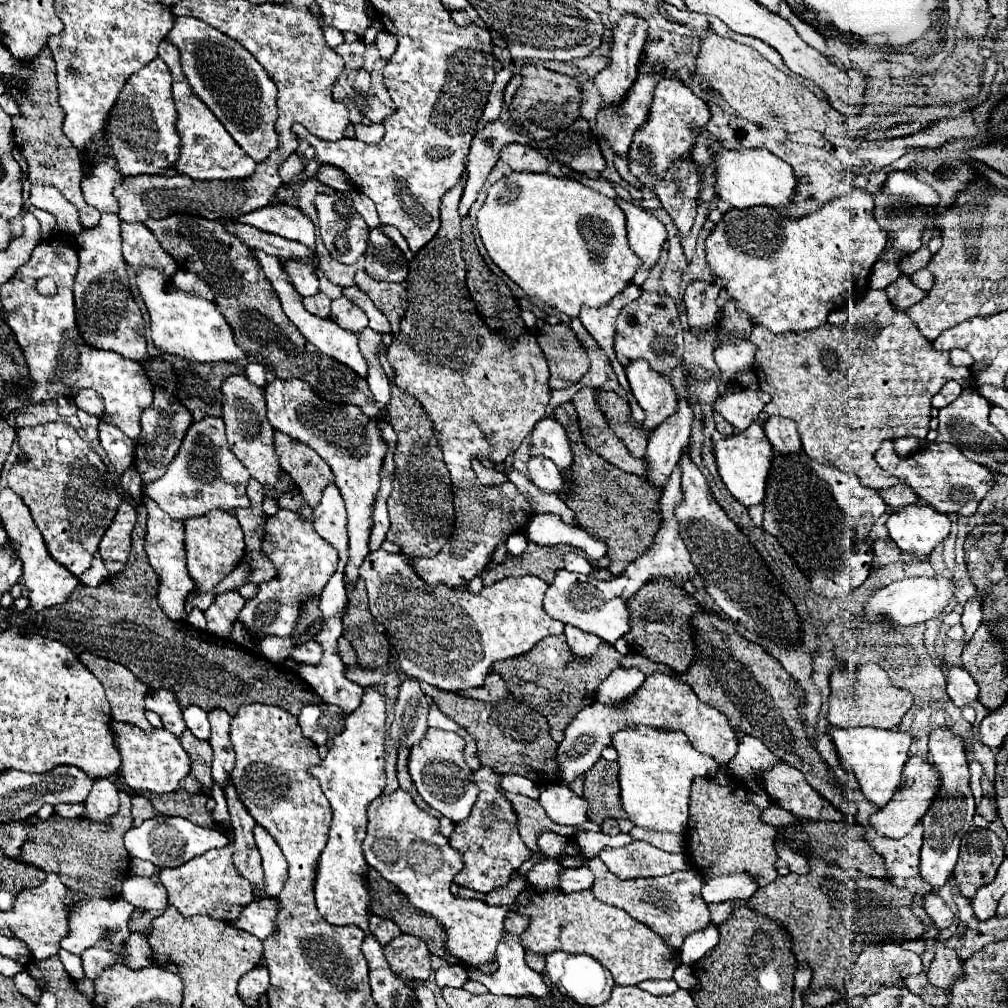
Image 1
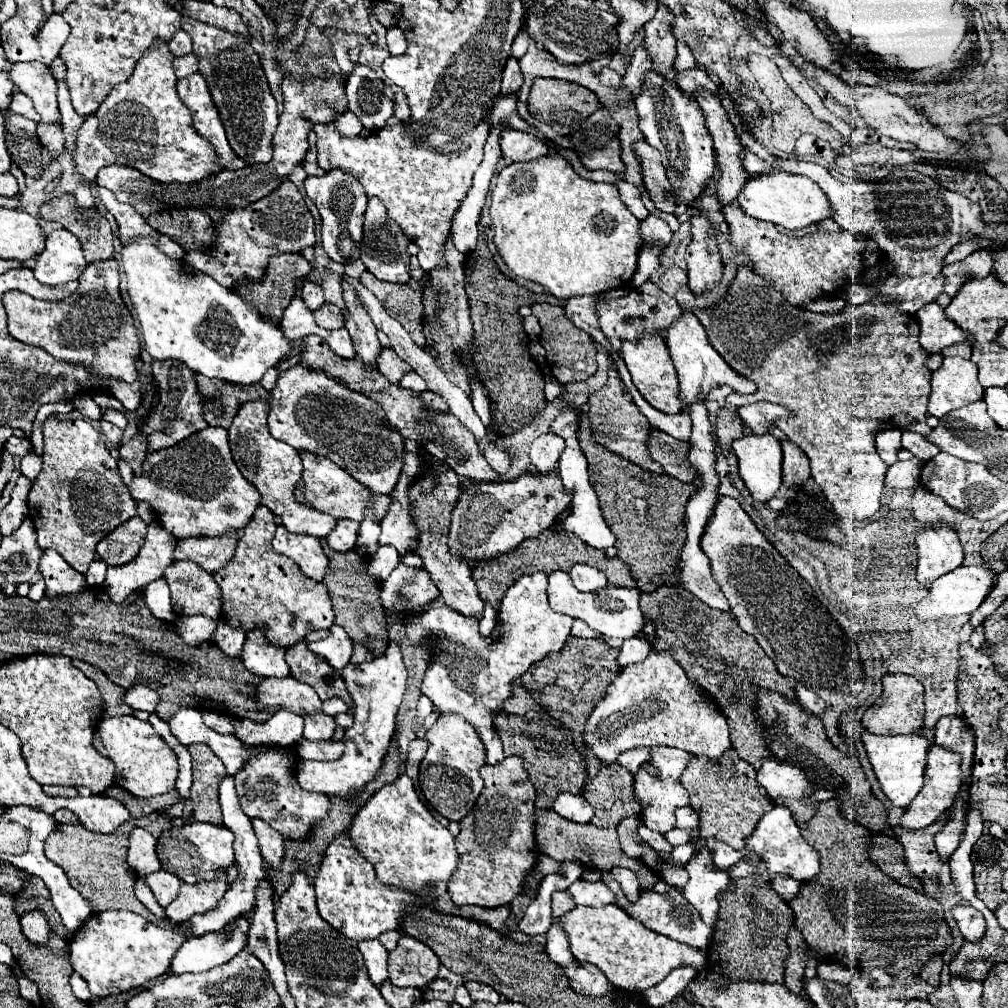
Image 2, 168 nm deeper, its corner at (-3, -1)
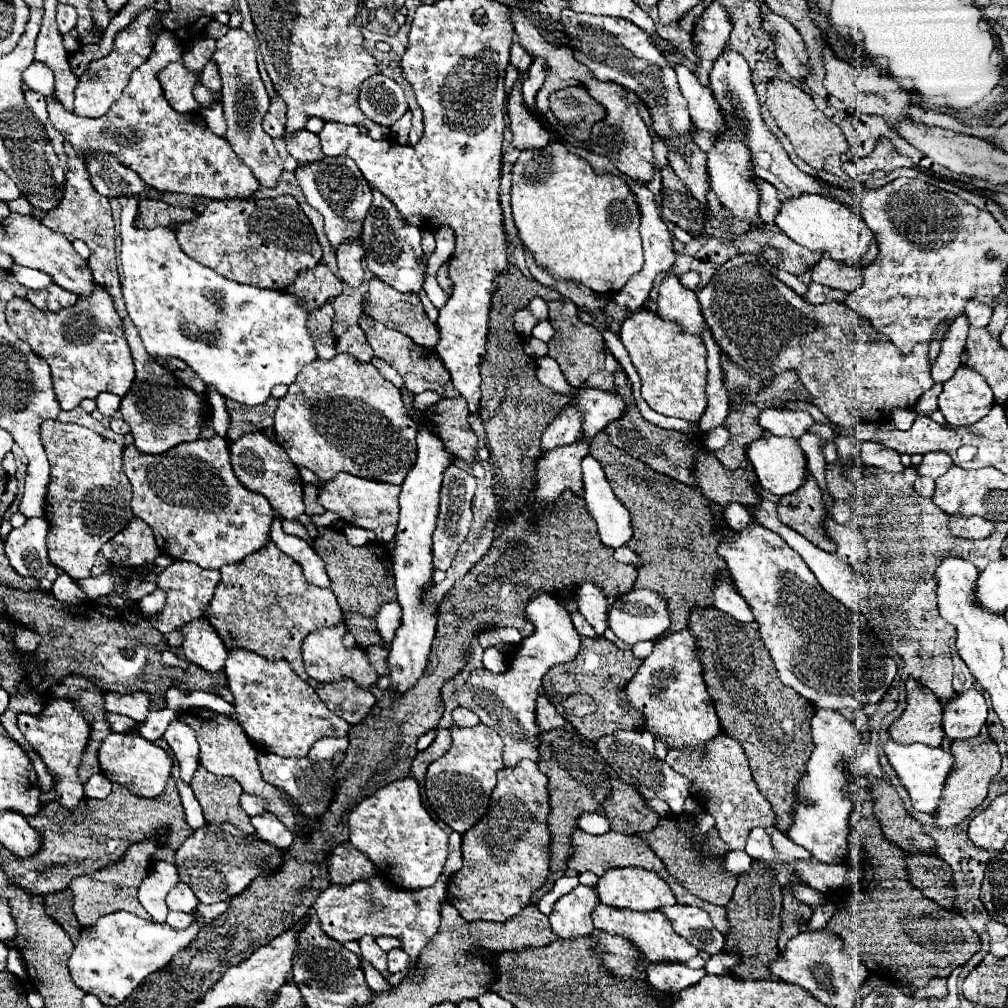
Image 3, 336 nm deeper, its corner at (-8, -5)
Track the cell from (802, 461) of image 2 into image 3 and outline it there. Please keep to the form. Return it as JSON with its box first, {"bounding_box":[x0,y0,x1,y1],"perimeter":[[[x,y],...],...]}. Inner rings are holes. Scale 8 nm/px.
{"bounding_box":[778,472,834,552],"perimeter":[[[808,472],[804,484],[788,494],[780,498],[778,504],[778,516],[780,520],[794,528],[796,532],[800,532],[804,538],[808,538],[812,544],[816,544],[818,548],[826,550],[826,552],[834,552],[834,542],[824,534],[820,522],[826,516],[826,508],[822,502],[822,492],[816,484],[816,478]]]}

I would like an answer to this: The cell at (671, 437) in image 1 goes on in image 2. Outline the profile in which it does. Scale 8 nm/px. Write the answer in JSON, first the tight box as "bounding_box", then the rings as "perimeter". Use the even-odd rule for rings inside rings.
{"bounding_box":[667,310,757,406],"perimeter":[[[683,310],[683,314],[677,318],[677,322],[673,322],[667,328],[667,346],[671,350],[671,358],[673,358],[677,374],[679,374],[679,390],[681,390],[681,400],[685,402],[685,406],[691,406],[697,398],[707,396],[707,392],[713,386],[721,386],[721,384],[733,386],[741,394],[755,394],[757,392],[757,386],[751,380],[733,372],[727,366],[727,362],[723,358],[719,358],[719,354],[715,352],[715,348],[707,340],[703,324],[697,320],[697,316],[693,312]]]}

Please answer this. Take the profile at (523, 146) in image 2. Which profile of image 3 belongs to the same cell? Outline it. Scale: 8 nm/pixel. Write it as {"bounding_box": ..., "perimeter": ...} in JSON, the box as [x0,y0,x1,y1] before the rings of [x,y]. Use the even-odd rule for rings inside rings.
{"bounding_box":[506,74,550,150],"perimeter":[[[518,74],[518,80],[516,80],[512,92],[508,94],[508,102],[506,102],[508,128],[512,132],[512,144],[518,150],[542,150],[544,146],[548,146],[550,136],[542,128],[542,124],[524,106],[522,92],[520,92],[522,80],[524,80],[524,76]]]}

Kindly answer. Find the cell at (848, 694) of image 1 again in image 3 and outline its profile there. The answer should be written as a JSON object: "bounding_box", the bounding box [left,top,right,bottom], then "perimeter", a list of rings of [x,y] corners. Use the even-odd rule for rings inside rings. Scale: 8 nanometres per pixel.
{"bounding_box":[888,682,944,746],"perimeter":[[[906,682],[906,708],[900,714],[900,718],[888,728],[890,738],[896,744],[914,744],[914,742],[922,742],[928,746],[940,746],[942,738],[944,738],[944,730],[942,730],[942,706],[938,702],[938,698],[934,696],[932,690],[924,688],[918,682]]]}

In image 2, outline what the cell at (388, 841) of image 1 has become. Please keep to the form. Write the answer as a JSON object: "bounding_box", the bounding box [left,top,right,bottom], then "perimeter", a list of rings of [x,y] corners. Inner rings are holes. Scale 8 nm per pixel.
{"bounding_box":[349,774,459,896],"perimeter":[[[407,774],[387,786],[381,786],[367,800],[367,804],[355,814],[349,836],[355,848],[375,866],[377,878],[383,884],[401,886],[407,890],[421,890],[425,882],[435,882],[437,896],[445,894],[447,882],[459,862],[455,838],[423,806]]]}

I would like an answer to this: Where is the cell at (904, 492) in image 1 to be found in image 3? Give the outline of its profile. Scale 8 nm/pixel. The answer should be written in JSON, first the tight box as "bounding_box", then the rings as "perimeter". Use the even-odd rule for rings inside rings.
{"bounding_box":[948,514,994,538],"perimeter":[[[950,514],[948,516],[948,530],[954,536],[962,538],[986,538],[994,532],[994,522],[984,520],[980,516],[960,516],[960,514]]]}

